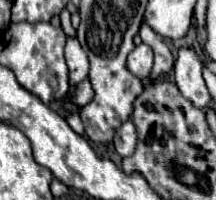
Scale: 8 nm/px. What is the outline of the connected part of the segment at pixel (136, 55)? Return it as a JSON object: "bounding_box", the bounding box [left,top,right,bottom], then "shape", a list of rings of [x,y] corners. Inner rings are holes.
{"bounding_box":[126,44,154,80],"shape":[[[138,44],[130,54],[128,54],[128,60],[126,60],[126,68],[140,80],[148,80],[150,76],[150,70],[152,70],[152,64],[154,64],[154,52],[150,46],[146,44]]]}

